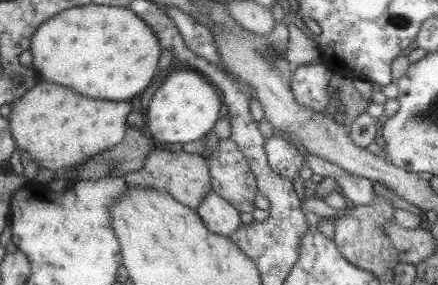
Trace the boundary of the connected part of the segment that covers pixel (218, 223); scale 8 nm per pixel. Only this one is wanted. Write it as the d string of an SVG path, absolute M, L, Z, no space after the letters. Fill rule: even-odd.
M213 190L202 200L197 213L212 233L229 238L241 224L241 212Z

